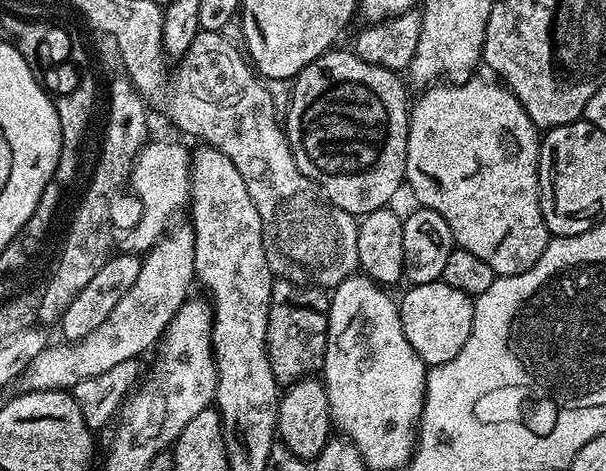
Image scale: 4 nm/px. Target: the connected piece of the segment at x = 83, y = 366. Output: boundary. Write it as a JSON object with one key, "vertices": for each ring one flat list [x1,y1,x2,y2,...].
{"vertices":[[187,224,174,226,152,245,156,246,147,255,142,255,137,284,133,284,133,288,129,288,129,292,125,292,125,296,117,300,117,305,113,312,109,312,105,324,74,344,49,344,40,354,33,356,23,375,17,379,20,391,73,388,81,380,98,376,108,368,122,364,124,360,143,356,147,349,150,351,158,343,169,320,173,320,175,313,183,307,192,293,191,282,193,286,196,281,195,231]]}

